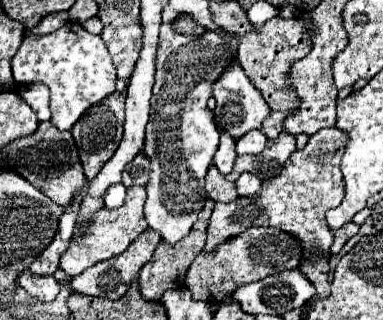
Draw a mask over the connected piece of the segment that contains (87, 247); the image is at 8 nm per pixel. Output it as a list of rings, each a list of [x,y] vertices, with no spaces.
[[[133,185],[127,189],[127,197],[121,207],[117,209],[101,207],[97,213],[93,213],[93,217],[85,221],[85,229],[81,229],[71,237],[67,251],[61,255],[61,269],[73,277],[99,261],[123,253],[123,249],[127,249],[135,241],[135,237],[147,227],[147,221],[143,217],[143,205],[145,205],[145,189],[141,185]]]

